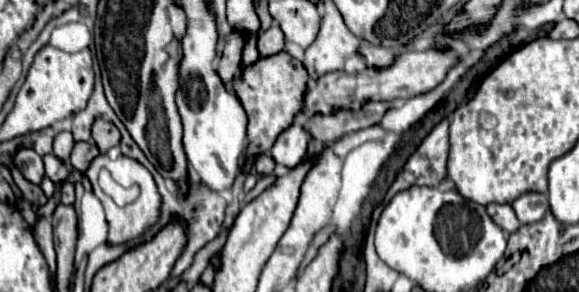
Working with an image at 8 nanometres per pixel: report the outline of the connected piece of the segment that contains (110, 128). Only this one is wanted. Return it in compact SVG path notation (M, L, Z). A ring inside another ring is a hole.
M101 118L95 120L95 124L93 124L93 140L95 140L95 144L97 144L97 148L101 152L107 152L109 148L117 146L119 138L121 136L119 136L119 130L117 130L115 124L111 124L107 120L101 120Z

